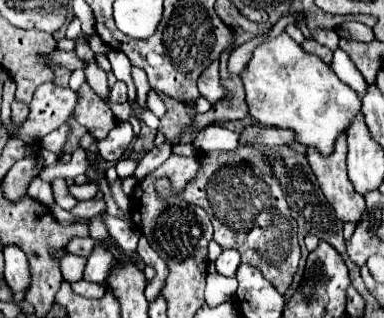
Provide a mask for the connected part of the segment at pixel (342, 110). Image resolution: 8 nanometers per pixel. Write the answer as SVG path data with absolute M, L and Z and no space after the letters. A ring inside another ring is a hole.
M285 31L273 39L265 41L253 51L245 73L241 75L249 113L259 125L291 129L295 141L305 147L315 147L321 155L331 155L335 141L341 133L347 133L351 121L361 113L359 95L333 73L317 55L307 55L301 51Z

